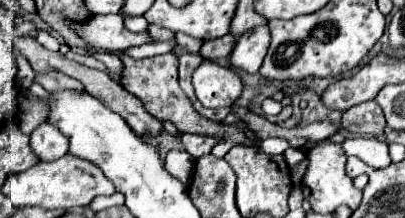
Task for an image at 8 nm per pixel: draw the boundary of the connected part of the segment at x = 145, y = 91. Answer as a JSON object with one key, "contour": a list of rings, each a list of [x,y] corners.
{"contour":[[[117,53],[123,61],[125,77],[123,77],[123,87],[139,97],[145,105],[145,109],[157,117],[159,121],[171,121],[181,133],[197,133],[197,135],[209,135],[215,139],[229,139],[229,141],[245,141],[245,131],[235,127],[235,125],[221,125],[215,121],[209,121],[201,117],[195,109],[193,103],[187,99],[187,95],[179,89],[177,83],[177,55],[175,53],[165,53],[157,57],[147,57],[147,59],[133,59],[125,53]]]}

